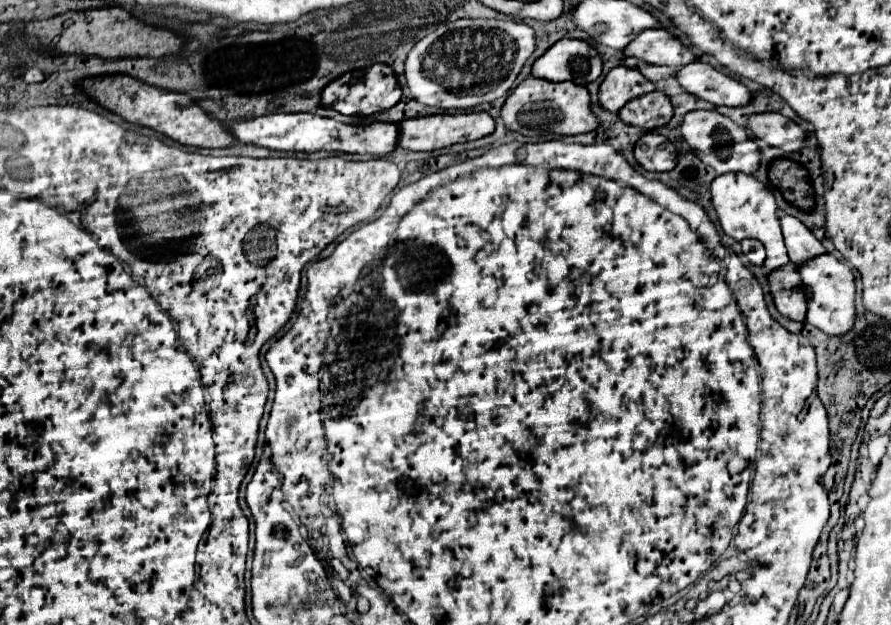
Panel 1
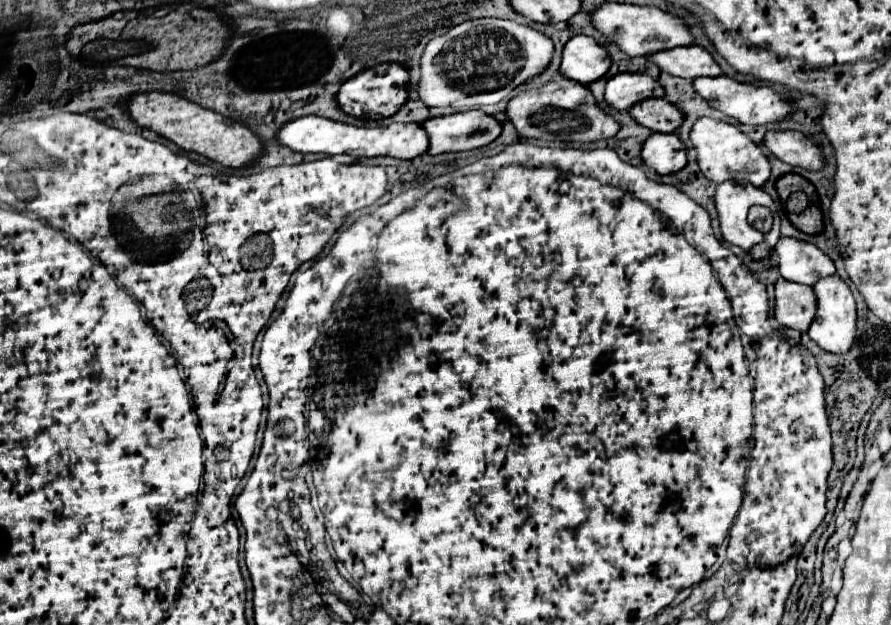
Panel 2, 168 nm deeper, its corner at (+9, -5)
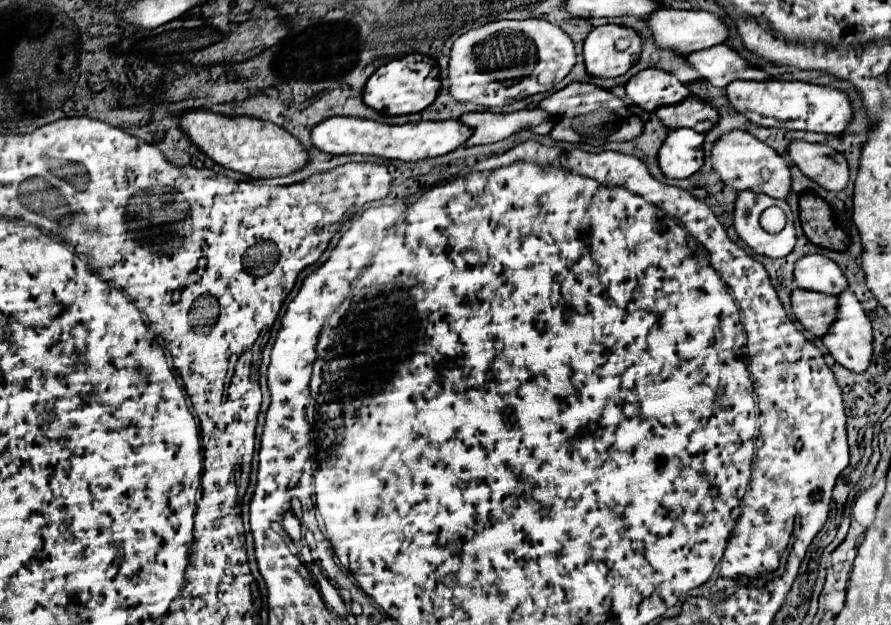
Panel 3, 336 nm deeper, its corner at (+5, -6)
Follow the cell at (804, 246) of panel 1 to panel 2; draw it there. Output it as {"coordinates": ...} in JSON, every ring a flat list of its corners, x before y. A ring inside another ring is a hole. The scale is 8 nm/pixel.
{"coordinates":[[780,236,776,244,776,260,780,276,798,284,816,284,820,278,836,272,834,262,810,242]]}

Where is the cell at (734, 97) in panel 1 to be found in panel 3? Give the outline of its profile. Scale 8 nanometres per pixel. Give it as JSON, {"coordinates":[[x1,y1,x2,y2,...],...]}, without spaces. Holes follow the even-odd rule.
{"coordinates":[[734,81,726,87,728,99,736,111,746,115,752,123,764,127,784,127,816,131,826,135,840,135,854,117,848,95,834,87,822,87,802,81]]}

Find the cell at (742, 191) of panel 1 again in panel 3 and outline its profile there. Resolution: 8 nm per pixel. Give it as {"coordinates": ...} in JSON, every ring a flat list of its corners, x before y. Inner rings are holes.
{"coordinates":[[742,191,736,199,736,211,734,211,734,227,736,233,740,235,742,241,746,241,746,245,764,257,786,257,788,253,792,253,794,245,796,245,796,231,794,231,794,213,790,211,786,201,778,201,772,199,768,195,762,193,754,193,754,191],[778,205,786,211,788,215,788,223,784,227,784,231,780,231,778,235,770,235,760,227,760,215,764,209]]}

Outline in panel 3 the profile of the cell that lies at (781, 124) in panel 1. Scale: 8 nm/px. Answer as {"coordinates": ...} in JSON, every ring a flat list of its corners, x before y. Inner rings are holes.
{"coordinates":[[796,141,790,143,788,157,794,161,796,167,800,167,800,171,806,177,816,181,820,187,834,193,846,189,850,179,848,161,842,153,836,153,830,145]]}

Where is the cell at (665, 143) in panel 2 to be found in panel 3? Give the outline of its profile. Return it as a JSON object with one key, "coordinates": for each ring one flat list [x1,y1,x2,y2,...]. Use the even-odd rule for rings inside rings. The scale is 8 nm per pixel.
{"coordinates":[[676,129,668,135,668,139,664,141,664,145,660,147,658,153,658,161,660,161,660,169,666,177,676,177,676,179,686,179,690,175,694,175,702,165,704,165,704,133,696,133,694,129]]}

